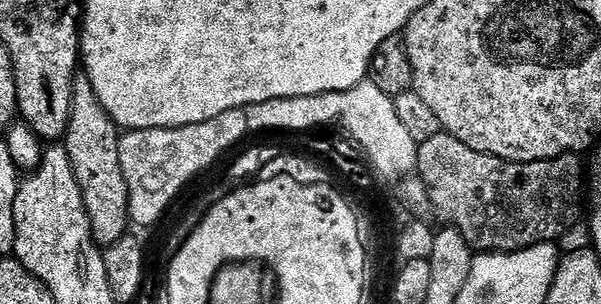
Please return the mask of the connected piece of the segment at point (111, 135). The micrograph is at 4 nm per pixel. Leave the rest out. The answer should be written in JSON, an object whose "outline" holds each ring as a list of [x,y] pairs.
{"outline":[[[83,75],[77,76],[75,83],[72,84],[70,123],[63,135],[62,143],[70,155],[70,167],[74,167],[74,175],[78,179],[78,187],[86,203],[90,231],[96,244],[101,247],[118,243],[118,239],[122,239],[130,229],[128,188],[122,175],[120,158],[121,136],[121,130],[110,119],[106,107],[98,103],[98,95],[94,95],[90,79]]]}

